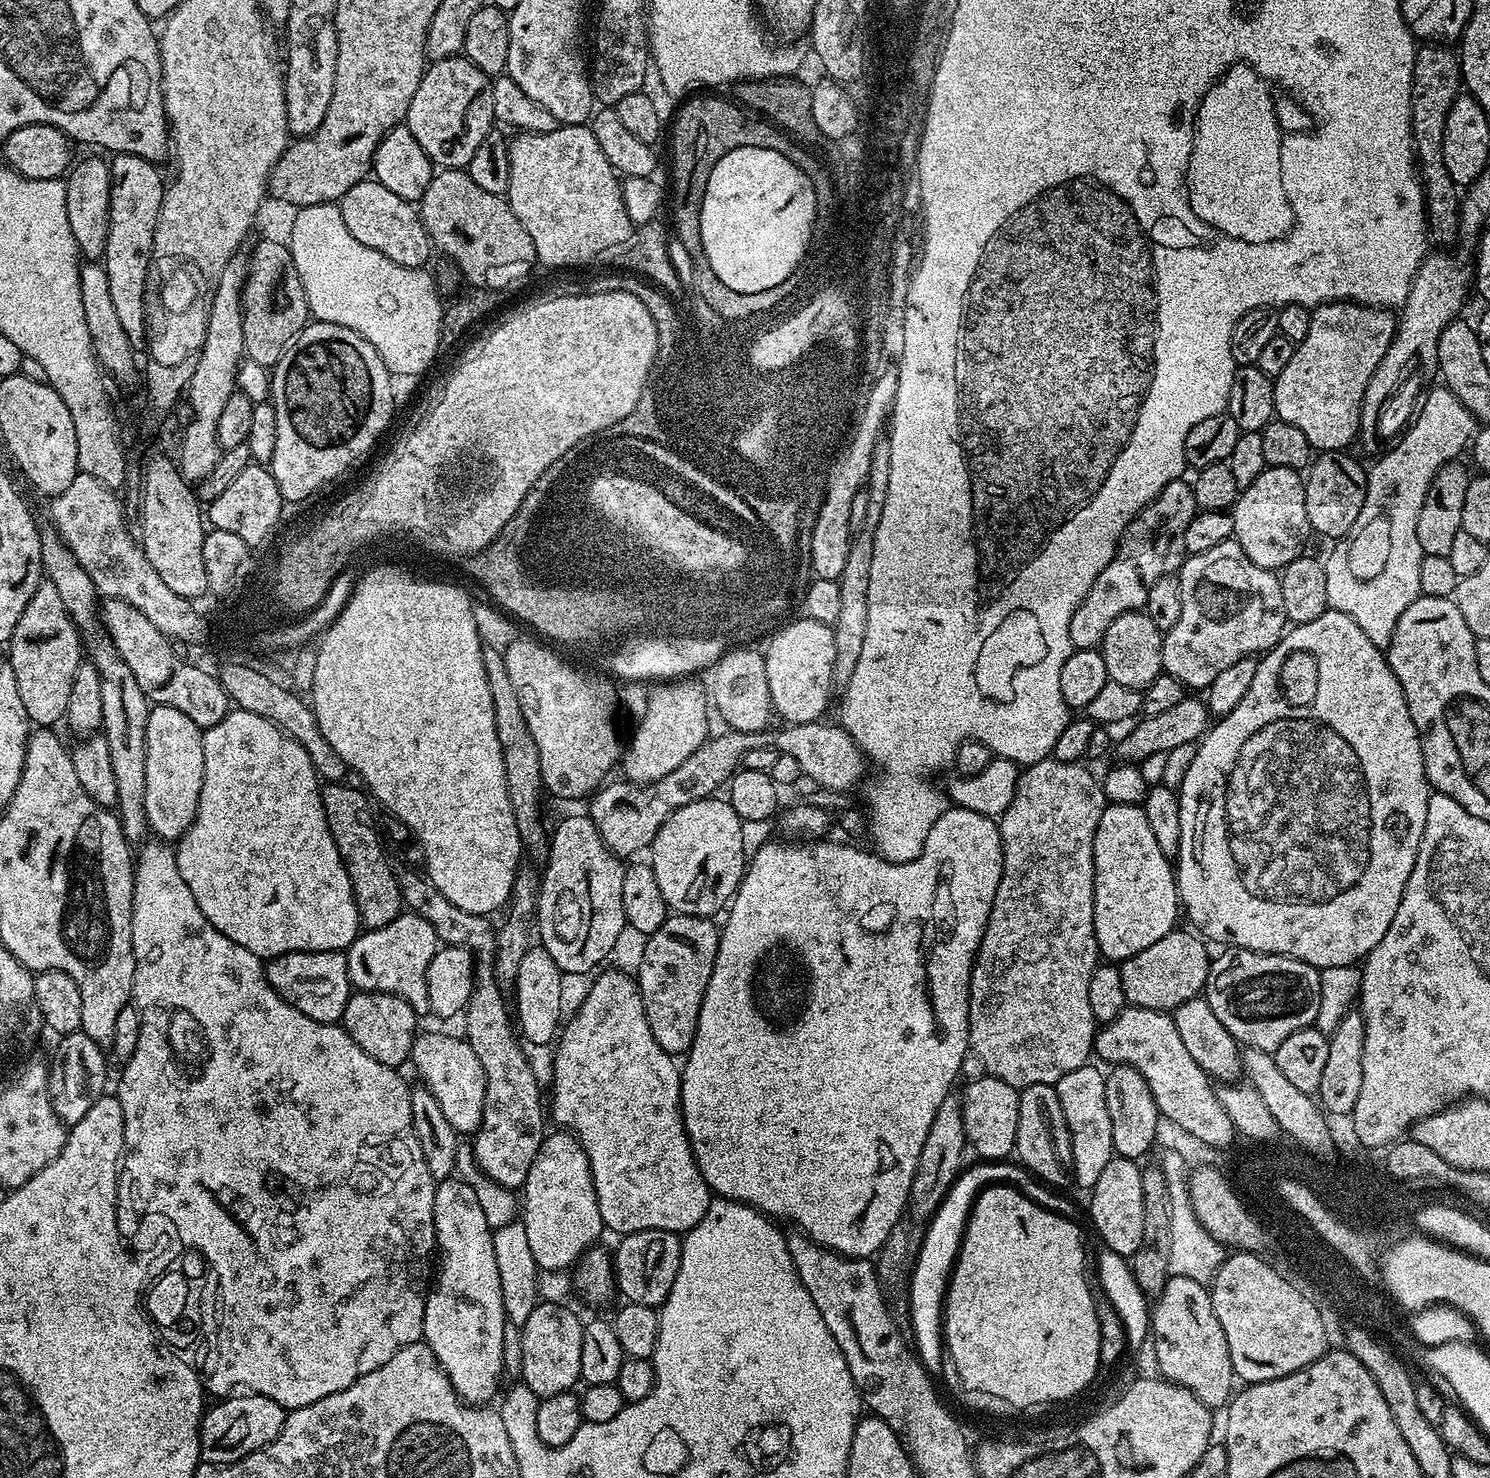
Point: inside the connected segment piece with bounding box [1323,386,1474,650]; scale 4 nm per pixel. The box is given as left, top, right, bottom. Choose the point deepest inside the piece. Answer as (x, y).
(1373, 574)

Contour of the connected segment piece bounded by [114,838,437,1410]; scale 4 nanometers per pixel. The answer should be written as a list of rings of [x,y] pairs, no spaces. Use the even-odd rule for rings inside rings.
[[[159,838],[145,839],[144,843],[139,845],[134,856],[132,945],[134,946],[136,965],[134,966],[131,1003],[140,1012],[140,1033],[138,1034],[138,1046],[134,1046],[132,1057],[123,1061],[121,1068],[124,1069],[121,1070],[120,1081],[117,1082],[116,1089],[114,1089],[114,1095],[122,1106],[122,1118],[124,1119],[122,1163],[127,1168],[132,1168],[132,1176],[136,1176],[136,1180],[140,1183],[140,1192],[144,1192],[144,1196],[148,1196],[152,1208],[160,1208],[160,1212],[168,1213],[171,1216],[171,1221],[175,1221],[175,1225],[178,1226],[179,1233],[184,1235],[184,1239],[192,1240],[192,1244],[204,1248],[204,1252],[208,1252],[208,1256],[212,1256],[212,1260],[216,1260],[216,1268],[220,1268],[218,1284],[224,1284],[224,1313],[218,1317],[220,1357],[216,1360],[216,1369],[213,1370],[212,1377],[209,1380],[207,1377],[207,1391],[211,1395],[213,1392],[216,1398],[227,1398],[237,1390],[243,1390],[254,1396],[270,1398],[274,1402],[278,1402],[278,1406],[282,1406],[285,1410],[310,1406],[310,1402],[318,1402],[318,1398],[326,1398],[326,1394],[338,1394],[338,1390],[346,1390],[346,1386],[358,1382],[358,1378],[362,1378],[362,1374],[370,1374],[370,1370],[378,1370],[378,1366],[390,1362],[390,1358],[394,1358],[394,1354],[398,1354],[398,1350],[411,1344],[421,1343],[424,1335],[424,1307],[428,1297],[430,1277],[434,1272],[434,1253],[436,1252],[434,1194],[436,1193],[437,1181],[433,1180],[430,1170],[426,1170],[426,1158],[422,1154],[422,1146],[414,1134],[414,1122],[410,1110],[412,1088],[399,1076],[401,1073],[397,1069],[370,1058],[370,1054],[366,1054],[366,1050],[362,1050],[362,1046],[358,1046],[358,1042],[354,1042],[354,1038],[350,1038],[350,1034],[343,1026],[306,1018],[306,1014],[302,1014],[302,1010],[294,1010],[294,1006],[287,1004],[270,986],[260,957],[250,954],[250,950],[230,942],[230,938],[226,938],[226,934],[219,932],[208,921],[206,914],[202,914],[202,910],[198,910],[198,902],[194,902],[194,894],[190,894],[190,886],[186,886],[182,874],[178,874],[175,847]]]

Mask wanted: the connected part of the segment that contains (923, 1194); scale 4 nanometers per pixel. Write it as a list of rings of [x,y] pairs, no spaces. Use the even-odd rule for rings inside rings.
[[[950,1094],[942,1102],[942,1106],[938,1106],[938,1114],[934,1114],[934,1122],[930,1125],[930,1130],[926,1134],[926,1146],[922,1146],[922,1154],[918,1158],[918,1166],[914,1170],[914,1182],[910,1186],[910,1194],[908,1195],[906,1212],[909,1217],[912,1215],[914,1219],[921,1220],[921,1222],[927,1222],[932,1219],[933,1214],[936,1213],[938,1206],[946,1198],[946,1194],[952,1188],[953,1182],[962,1171],[962,1165],[965,1163],[965,1161],[963,1162],[964,1148],[966,1152],[960,1096]]]

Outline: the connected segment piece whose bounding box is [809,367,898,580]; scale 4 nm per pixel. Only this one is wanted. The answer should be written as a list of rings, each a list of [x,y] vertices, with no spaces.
[[[895,367],[883,369],[873,382],[870,398],[867,399],[864,418],[860,421],[860,428],[856,440],[847,455],[839,460],[832,476],[831,492],[828,492],[822,506],[818,510],[818,518],[814,522],[814,530],[810,535],[811,571],[817,580],[839,580],[842,570],[846,570],[846,558],[852,545],[854,532],[850,528],[850,508],[853,499],[868,483],[870,462],[874,458],[874,446],[882,438],[886,425],[892,415],[892,404],[898,394],[898,371]]]

